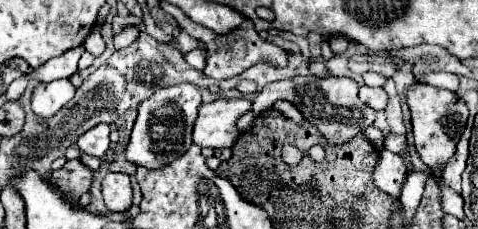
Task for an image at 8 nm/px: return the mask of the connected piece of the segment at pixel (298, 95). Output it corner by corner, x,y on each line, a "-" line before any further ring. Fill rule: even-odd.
297,75
283,81
273,81
263,87
263,91
253,101
253,113
263,113
265,109
271,109
275,101
285,99
293,103
303,117
313,123
323,137
327,137
329,143
345,143
347,139
361,133
365,127
369,127
375,119
375,111
369,109
359,101
359,85
349,77
329,77
319,79
315,75

